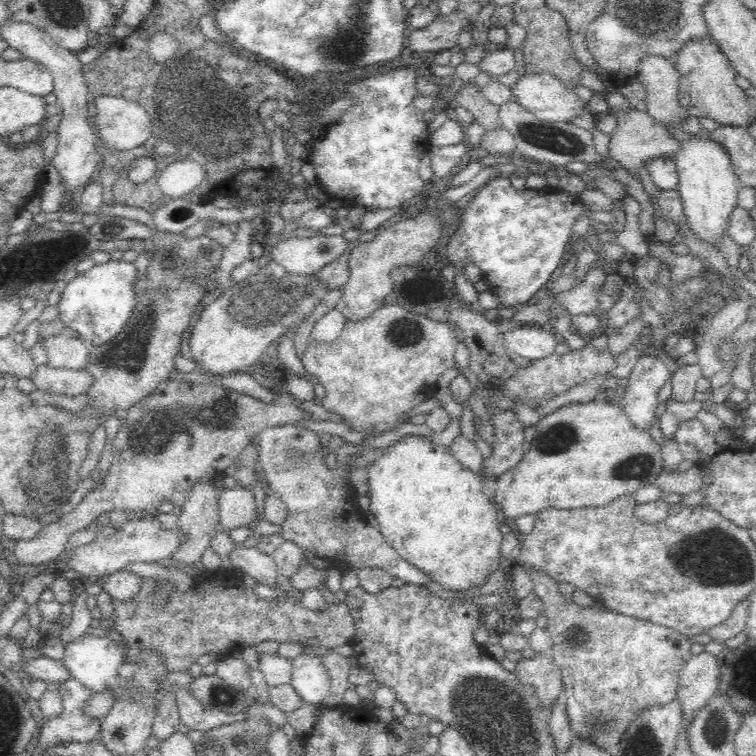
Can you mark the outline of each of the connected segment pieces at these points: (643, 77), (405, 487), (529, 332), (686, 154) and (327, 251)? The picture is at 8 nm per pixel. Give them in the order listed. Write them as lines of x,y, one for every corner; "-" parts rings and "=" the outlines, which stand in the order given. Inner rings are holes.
648,58
640,68
640,84
646,88
646,116
658,126
686,128
688,112
678,98
678,76
674,64
664,58
=
402,436
390,446
378,450
378,456
366,466
366,496
370,498
368,514
374,514
378,520
378,532
390,542
396,554
426,572
426,576
440,590
450,592
468,592
486,582
486,578
496,570
508,566
500,560
498,550
502,542
500,532
500,512
494,502
488,500
482,492
484,480
460,464
450,448
440,446
438,436
=
500,324
504,344
510,354
524,356
530,362
538,362
546,356
556,354
556,340
554,332
546,332
540,326
512,326
=
702,134
700,136
700,140
690,140
690,142
686,142
684,146
682,146
682,150
676,154
676,158
672,158
674,160
674,164
676,164
676,170
678,170
678,178
680,178
680,182
678,182
678,194
680,194
680,202
682,202
682,218
684,218
684,224
688,224
688,228
692,230
692,234
694,234
694,238
698,240
698,242
702,242
702,244
708,244
708,246
712,246
712,248
716,248
718,252
720,252
720,248
718,248
718,244
720,244
720,240
726,236
726,232
728,232
728,228
730,228
730,216
732,216
732,210
734,210
734,206
738,204
738,190
740,190
740,182
738,182
738,178
736,178
736,174
734,174
734,170
732,170
732,164
730,164
730,158
726,156
726,152
722,150
722,148
718,148
714,142
710,142
710,140
706,140
706,136
=
294,236
272,246
270,258
286,272
320,272
348,246
342,236

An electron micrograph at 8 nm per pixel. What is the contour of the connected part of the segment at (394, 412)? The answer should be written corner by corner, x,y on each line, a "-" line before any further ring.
394,300
390,304
380,304
366,318
346,318
334,340
320,340
312,330
300,362
304,370
318,378
326,390
324,398
320,400
320,406
326,412
340,416
352,432
368,432
370,436
380,436
386,430
402,428
404,414
434,396
438,386
436,380
444,374
444,370
456,366
454,352
458,344
460,342
450,324
428,318

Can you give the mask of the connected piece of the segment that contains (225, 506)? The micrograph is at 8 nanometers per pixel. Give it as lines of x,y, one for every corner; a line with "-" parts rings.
232,488
232,490
220,490
218,496
220,506
220,520
222,530
226,534
232,534
238,528
248,526
256,516
256,502
254,502
254,490
252,488

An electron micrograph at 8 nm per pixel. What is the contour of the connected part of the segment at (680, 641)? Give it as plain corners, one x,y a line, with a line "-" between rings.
528,568
532,572
532,580
534,580
534,596
538,600
542,600
542,606
544,606
544,616
548,618
548,636
552,640
552,652
548,654
552,658
552,662
560,668
562,672
562,682
564,682
564,688
562,688
562,696
564,696
564,702
568,706
568,720
572,724
572,732
574,734
592,734
594,736
594,742
602,744
602,748
610,750
612,744
618,744
618,740
622,738
626,726
630,724
630,720
634,718
634,714
646,706
652,706
652,704
664,704
668,702
670,698
674,698
674,694
678,694
678,680
680,680
680,672
682,668
686,666
686,662
692,658
692,644
688,638
680,636
676,630
672,628
664,628
664,626
658,626
658,624
652,624
652,622
646,622
646,620
634,620
634,618
628,618
628,616
622,616
618,612
610,612
606,608
600,608
600,606
594,606
592,610
584,610
580,608
578,604
570,602
562,592
560,592
560,584
556,584
554,580
548,578
548,574
542,574
542,572
536,572
532,568

